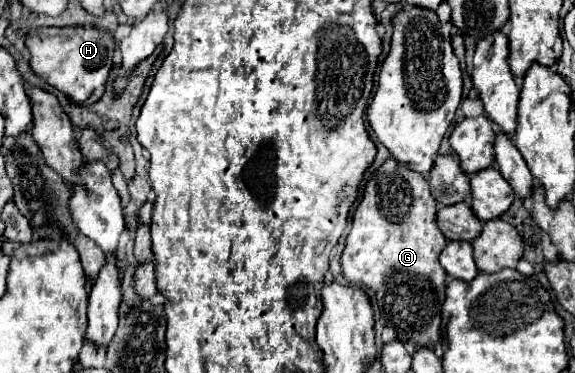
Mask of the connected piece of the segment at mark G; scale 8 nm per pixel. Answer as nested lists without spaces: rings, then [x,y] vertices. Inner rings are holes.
[[[387,159],[369,179],[363,199],[353,215],[353,227],[345,243],[345,251],[341,255],[343,277],[349,285],[359,285],[377,293],[377,303],[381,307],[383,317],[387,319],[387,327],[393,327],[397,333],[397,341],[411,343],[417,347],[435,347],[443,339],[441,331],[441,307],[445,301],[445,269],[439,263],[439,253],[447,245],[445,235],[439,231],[435,223],[437,201],[433,199],[427,179],[419,177],[419,173],[411,173],[405,165],[399,165],[395,159]]]

